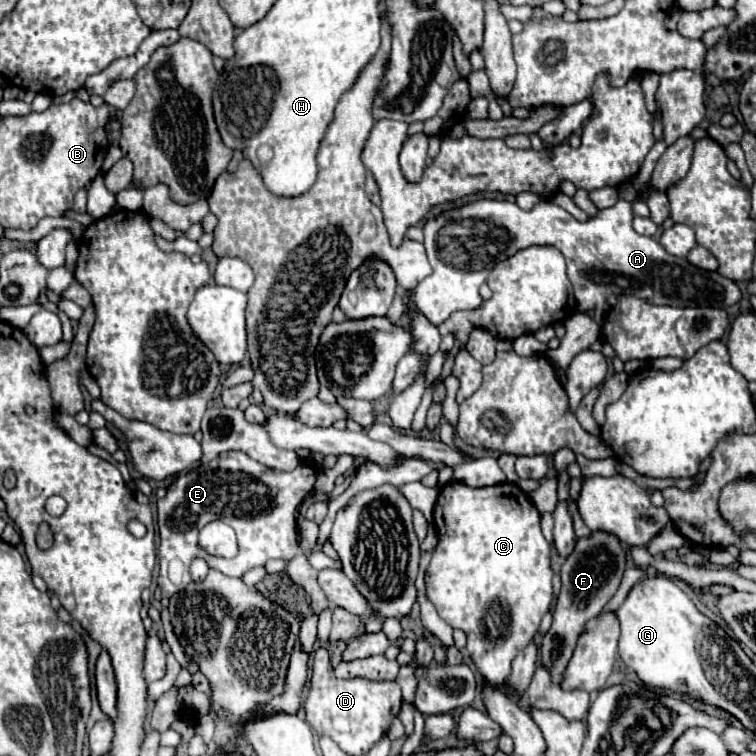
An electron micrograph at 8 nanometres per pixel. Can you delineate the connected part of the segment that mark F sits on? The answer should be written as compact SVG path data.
M591 532L589 538L579 538L573 554L567 556L561 568L563 586L559 592L557 608L553 612L553 624L549 632L543 636L539 648L539 662L549 670L553 684L563 682L565 668L573 656L583 624L595 614L599 614L605 608L605 604L613 598L625 568L627 568L627 550L613 534L607 532Z

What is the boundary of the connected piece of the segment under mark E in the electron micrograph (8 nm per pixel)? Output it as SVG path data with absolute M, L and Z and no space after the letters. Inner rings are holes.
M225 452L211 464L199 466L191 472L179 474L175 482L167 488L167 496L157 502L159 506L159 534L161 544L157 550L159 576L157 584L165 598L183 590L191 582L189 564L193 558L205 558L211 568L241 578L255 566L263 566L271 558L291 560L299 554L297 544L297 522L295 512L303 502L303 494L311 494L319 470L303 460L293 472L281 472L265 468L261 462L245 456L245 452ZM221 458L223 458L223 484L221 484ZM241 478L241 486L239 486ZM223 520L237 532L239 554L231 560L213 558L207 554L199 542L199 530L213 522Z

